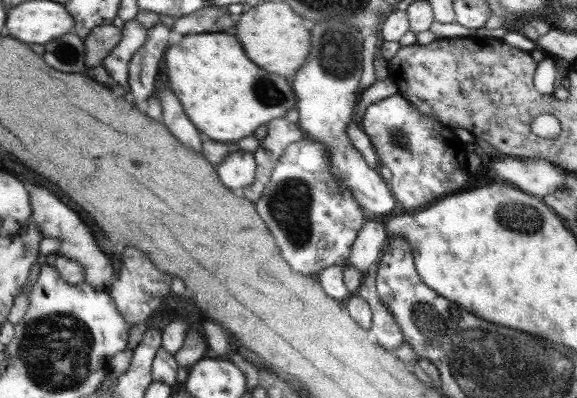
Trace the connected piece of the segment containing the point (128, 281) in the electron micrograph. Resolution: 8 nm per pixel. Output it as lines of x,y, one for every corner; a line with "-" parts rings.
135,247
123,248
119,262
121,262
121,266
117,272
117,279
113,280
107,288
109,296
123,317
125,324
131,326
141,324
141,322
145,323
149,314
155,308
159,308
163,304
163,300
167,298
172,277
157,270
146,254

